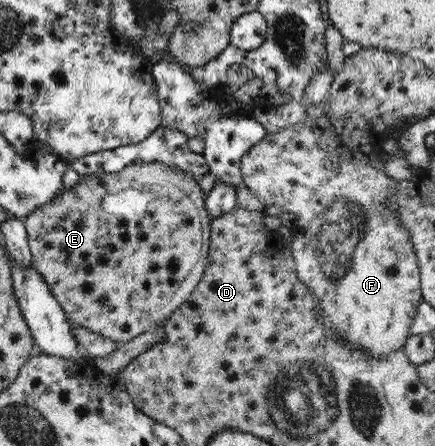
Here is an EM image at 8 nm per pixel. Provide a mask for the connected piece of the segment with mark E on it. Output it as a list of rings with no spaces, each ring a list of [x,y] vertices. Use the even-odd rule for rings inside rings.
[[[130,163],[122,167],[121,171],[106,173],[94,173],[84,175],[78,183],[74,183],[71,189],[64,189],[54,199],[36,207],[34,211],[22,218],[23,227],[27,234],[27,246],[31,255],[31,263],[35,272],[46,284],[50,294],[64,312],[65,318],[72,324],[86,328],[98,336],[110,339],[117,345],[134,340],[144,331],[153,329],[166,321],[184,302],[194,288],[199,284],[202,277],[209,249],[209,224],[210,216],[204,208],[206,194],[200,190],[198,181],[186,171],[180,171],[164,163]]]

